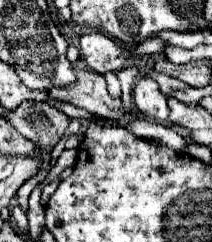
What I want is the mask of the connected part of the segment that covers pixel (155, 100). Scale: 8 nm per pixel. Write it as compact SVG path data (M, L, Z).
M148 74L138 76L136 86L134 86L134 102L142 114L152 116L158 122L164 122L168 118L166 96L160 92L158 82L150 78Z

